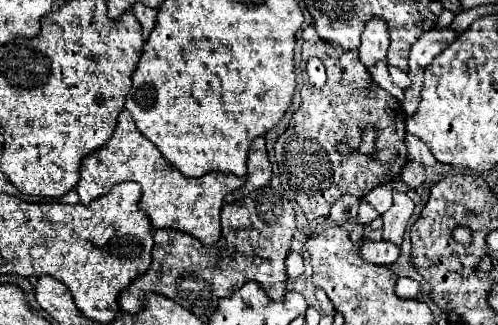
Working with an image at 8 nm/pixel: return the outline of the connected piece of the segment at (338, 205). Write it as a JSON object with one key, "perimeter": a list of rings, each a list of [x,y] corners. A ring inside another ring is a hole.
{"perimeter":[[[342,194],[342,196],[334,202],[334,206],[332,206],[332,210],[330,210],[330,216],[332,216],[334,220],[338,220],[338,222],[344,222],[344,220],[348,220],[348,218],[354,218],[354,216],[358,214],[358,208],[360,208],[360,198],[358,198],[358,196]]]}

